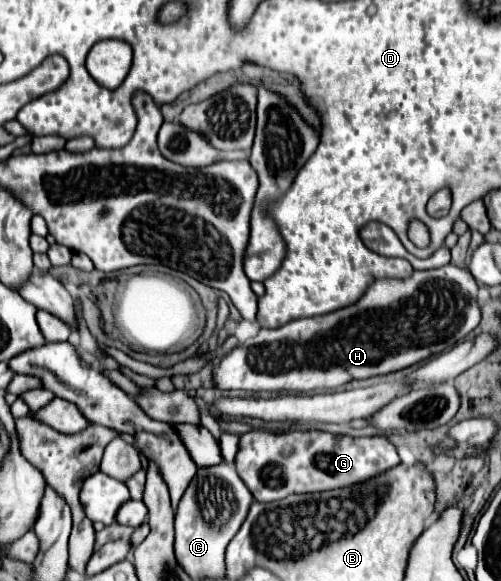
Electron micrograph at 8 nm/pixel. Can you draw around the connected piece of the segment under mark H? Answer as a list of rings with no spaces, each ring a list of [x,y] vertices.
[[[444,266],[436,272],[436,282],[434,282],[434,270],[424,270],[424,272],[414,272],[410,278],[406,280],[376,280],[366,294],[352,306],[336,310],[332,314],[324,314],[324,316],[314,316],[314,318],[302,318],[302,320],[292,320],[282,328],[260,328],[256,336],[248,338],[244,344],[240,344],[238,348],[234,348],[232,352],[228,352],[216,366],[212,372],[212,382],[214,388],[220,390],[244,390],[244,392],[312,392],[312,390],[332,390],[338,388],[350,380],[364,380],[364,378],[372,378],[372,376],[380,376],[380,374],[390,374],[396,370],[404,370],[412,364],[418,364],[434,354],[444,352],[446,348],[452,348],[454,344],[458,344],[462,338],[466,338],[478,324],[480,324],[480,304],[476,300],[478,296],[478,282],[474,280],[474,276],[470,274],[470,270],[458,268],[458,266]]]

